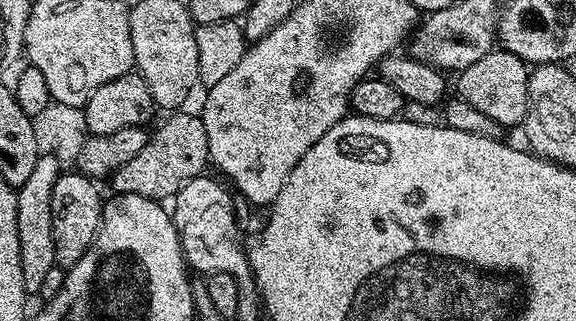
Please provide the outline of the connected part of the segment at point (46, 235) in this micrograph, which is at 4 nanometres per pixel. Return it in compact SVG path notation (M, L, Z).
M41 154L37 166L29 174L29 179L17 189L17 242L21 242L21 278L25 278L25 290L29 294L38 294L49 270L57 267L53 254L53 182L57 182L61 163L54 154Z

